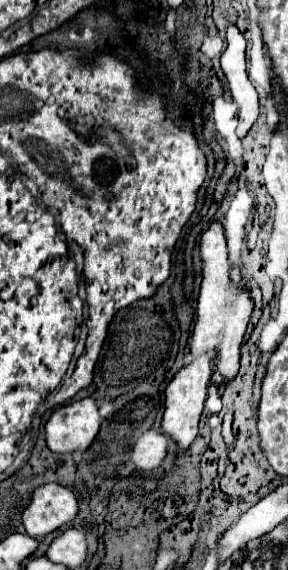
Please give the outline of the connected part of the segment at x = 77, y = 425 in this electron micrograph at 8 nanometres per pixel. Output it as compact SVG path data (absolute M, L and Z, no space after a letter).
M93 399L81 401L67 401L65 405L57 407L51 417L45 421L45 441L53 453L71 453L75 449L85 451L91 441L95 439L101 425L101 417L97 413L97 403Z

